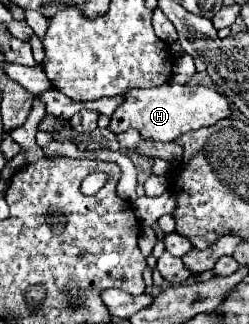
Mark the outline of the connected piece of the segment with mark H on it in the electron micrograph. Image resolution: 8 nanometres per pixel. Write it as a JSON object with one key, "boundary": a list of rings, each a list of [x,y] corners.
{"boundary":[[[169,81],[169,83],[163,83],[163,85],[153,87],[153,89],[127,91],[123,103],[111,115],[111,123],[107,129],[115,135],[129,131],[129,129],[135,129],[141,133],[143,139],[175,141],[179,135],[183,135],[187,131],[211,127],[229,115],[231,115],[229,103],[217,91],[203,87],[203,85],[191,87],[191,85],[177,85],[177,83]]]}

